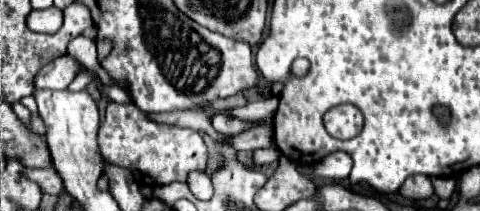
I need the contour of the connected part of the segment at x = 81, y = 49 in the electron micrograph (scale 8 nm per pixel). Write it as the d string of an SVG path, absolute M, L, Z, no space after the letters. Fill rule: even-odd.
M78 36L70 42L68 48L70 48L68 54L72 54L74 58L80 58L80 62L84 62L87 69L94 69L97 72L101 84L105 86L111 84L108 73L96 62L96 42L92 38Z

